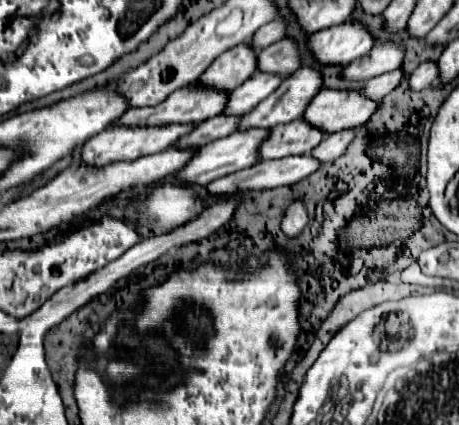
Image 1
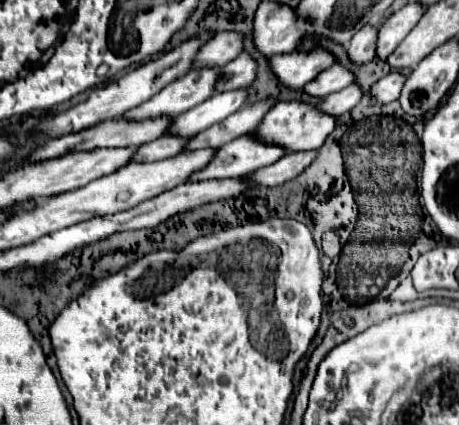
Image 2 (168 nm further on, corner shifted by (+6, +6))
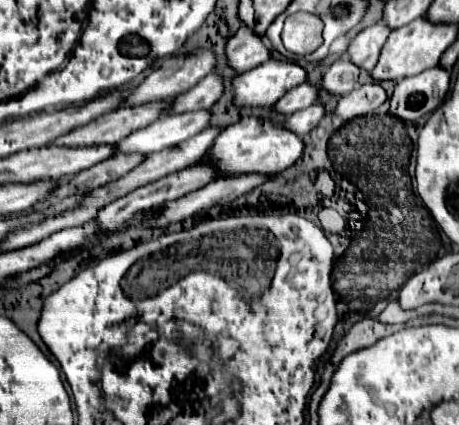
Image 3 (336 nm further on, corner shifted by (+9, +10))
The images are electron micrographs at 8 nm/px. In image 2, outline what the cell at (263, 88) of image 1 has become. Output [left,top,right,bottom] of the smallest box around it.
[169,88,249,138]

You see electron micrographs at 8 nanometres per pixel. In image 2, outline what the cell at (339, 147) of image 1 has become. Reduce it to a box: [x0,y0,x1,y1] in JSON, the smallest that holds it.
[249,150,317,186]

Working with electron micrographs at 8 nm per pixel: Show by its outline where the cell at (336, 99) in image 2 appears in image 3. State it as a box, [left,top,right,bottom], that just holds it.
[284,104,324,138]

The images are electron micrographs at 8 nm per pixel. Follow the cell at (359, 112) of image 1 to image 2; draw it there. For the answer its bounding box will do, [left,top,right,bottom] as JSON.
[255,100,337,152]

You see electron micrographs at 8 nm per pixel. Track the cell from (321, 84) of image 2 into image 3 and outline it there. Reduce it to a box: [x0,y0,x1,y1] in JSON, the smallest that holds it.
[274,82,318,116]

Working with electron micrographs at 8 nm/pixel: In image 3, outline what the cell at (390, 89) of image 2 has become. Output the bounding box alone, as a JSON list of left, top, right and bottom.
[334,82,386,122]

